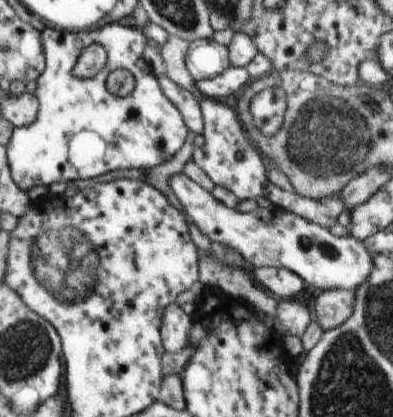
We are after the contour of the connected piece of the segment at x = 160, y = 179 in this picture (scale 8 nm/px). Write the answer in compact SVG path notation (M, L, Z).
M188 129L187 135L185 135L185 143L181 145L177 153L175 153L171 159L156 165L155 168L144 170L144 179L141 179L141 181L148 182L148 184L153 186L156 190L160 190L160 192L168 198L168 201L173 206L176 206L184 215L185 210L183 206L179 203L179 200L169 187L168 177L181 172L183 165L192 158L192 151L194 150L193 140L196 135L196 133Z

